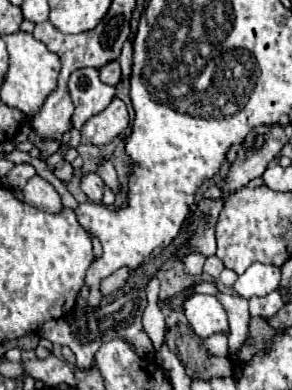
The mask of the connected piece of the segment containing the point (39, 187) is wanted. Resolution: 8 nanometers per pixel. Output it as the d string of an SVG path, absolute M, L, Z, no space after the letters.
M34 175L22 189L24 201L36 209L48 211L48 213L58 213L62 209L60 203L60 195L56 193L56 189L42 177Z

